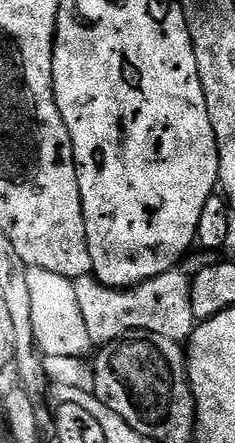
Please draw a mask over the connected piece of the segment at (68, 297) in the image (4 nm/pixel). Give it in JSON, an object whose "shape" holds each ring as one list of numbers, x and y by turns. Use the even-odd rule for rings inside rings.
{"shape":[[30,266,26,272,26,292,30,292,32,335,41,355,87,359,94,347,90,332,86,332,86,320,82,320,82,312,78,309,73,279,58,276,58,272,46,272,46,268]]}

